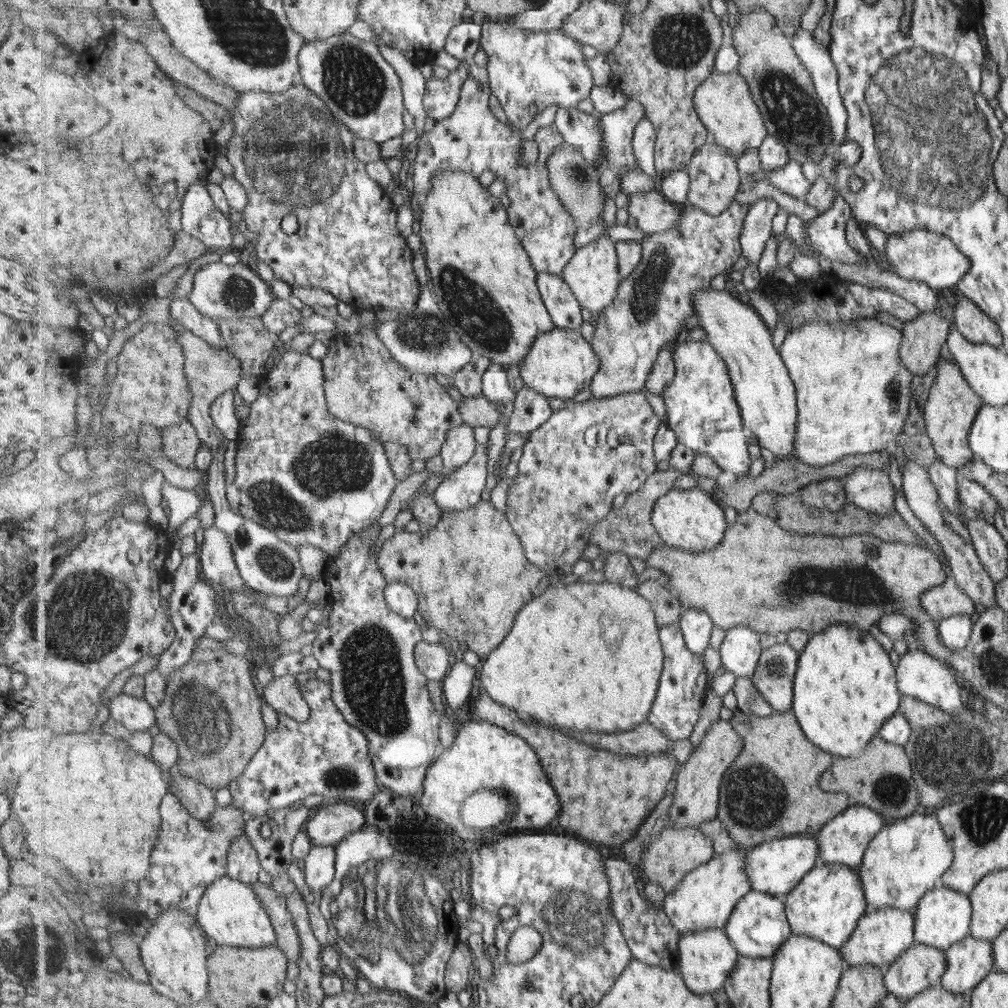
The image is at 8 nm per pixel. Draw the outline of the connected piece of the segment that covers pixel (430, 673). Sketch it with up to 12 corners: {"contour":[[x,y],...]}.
{"contour":[[421,641],[415,656],[420,671],[442,682],[451,670],[448,648]]}

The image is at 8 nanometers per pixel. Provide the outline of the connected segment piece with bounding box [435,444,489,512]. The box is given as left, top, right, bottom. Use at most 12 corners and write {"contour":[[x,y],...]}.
{"contour":[[487,445],[435,489],[445,511],[481,502],[489,478]]}

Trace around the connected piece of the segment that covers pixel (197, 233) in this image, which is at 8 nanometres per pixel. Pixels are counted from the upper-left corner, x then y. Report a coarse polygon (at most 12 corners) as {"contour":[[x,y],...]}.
{"contour":[[205,180],[181,202],[182,230],[209,251],[231,249],[235,226]]}

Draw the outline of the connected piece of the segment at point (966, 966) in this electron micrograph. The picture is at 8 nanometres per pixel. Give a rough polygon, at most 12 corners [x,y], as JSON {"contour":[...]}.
{"contour":[[969,934],[943,954],[939,986],[966,998],[993,970],[992,944]]}

